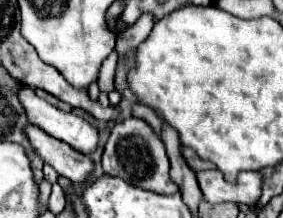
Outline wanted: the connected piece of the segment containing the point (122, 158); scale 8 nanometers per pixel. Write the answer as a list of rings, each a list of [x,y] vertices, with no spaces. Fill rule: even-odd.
[[[136,117],[116,121],[110,133],[110,139],[104,147],[104,153],[102,153],[102,167],[104,167],[104,173],[122,177],[124,181],[136,187],[142,187],[142,189],[150,189],[156,193],[176,193],[178,191],[178,185],[168,175],[170,163],[166,157],[164,143],[154,135],[154,131],[150,129],[146,121],[136,119]]]

